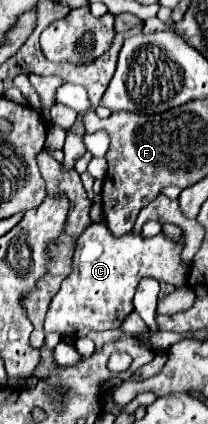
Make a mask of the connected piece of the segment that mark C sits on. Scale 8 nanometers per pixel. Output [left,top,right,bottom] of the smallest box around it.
[44,223,188,337]

